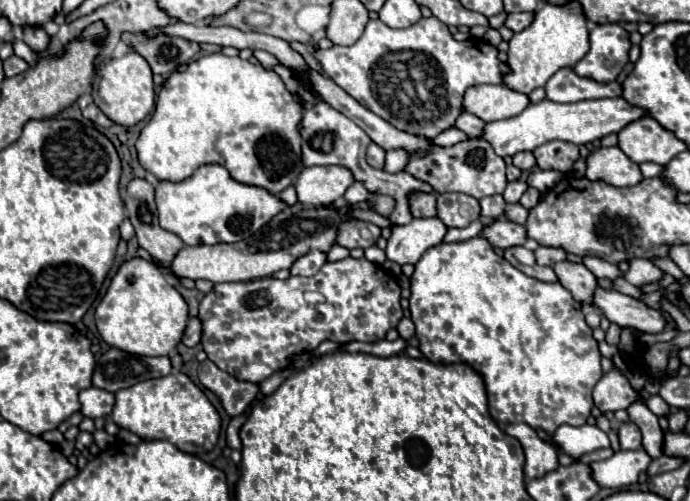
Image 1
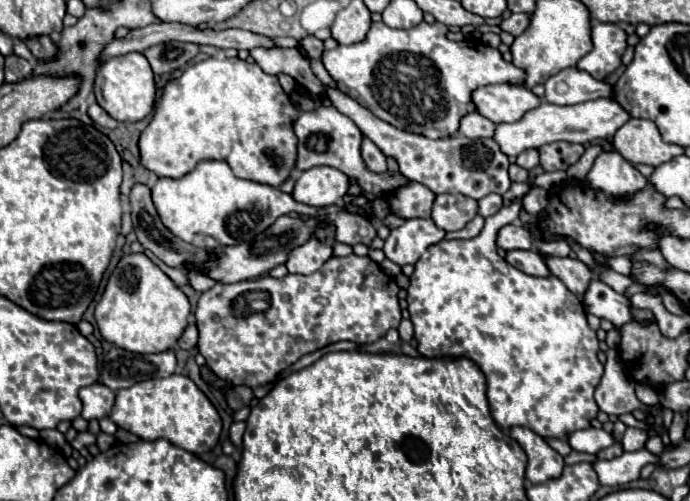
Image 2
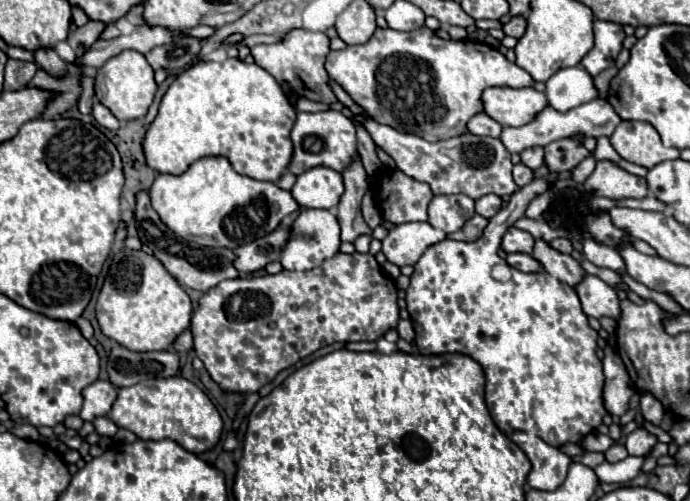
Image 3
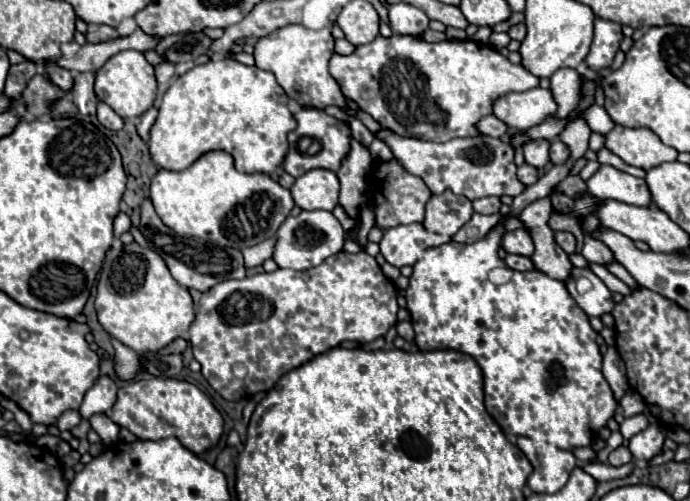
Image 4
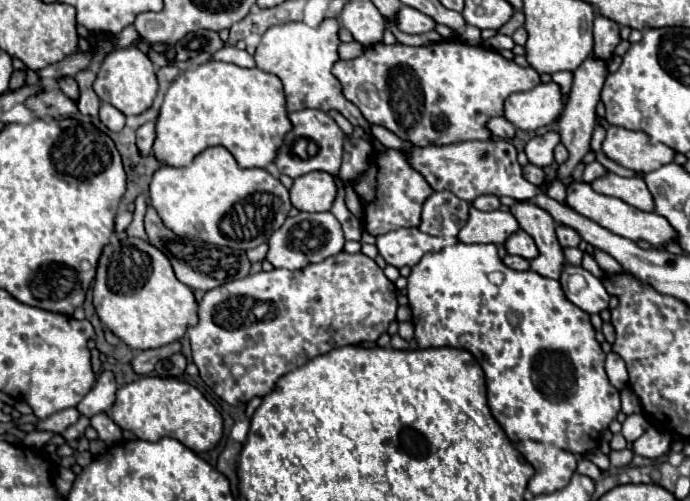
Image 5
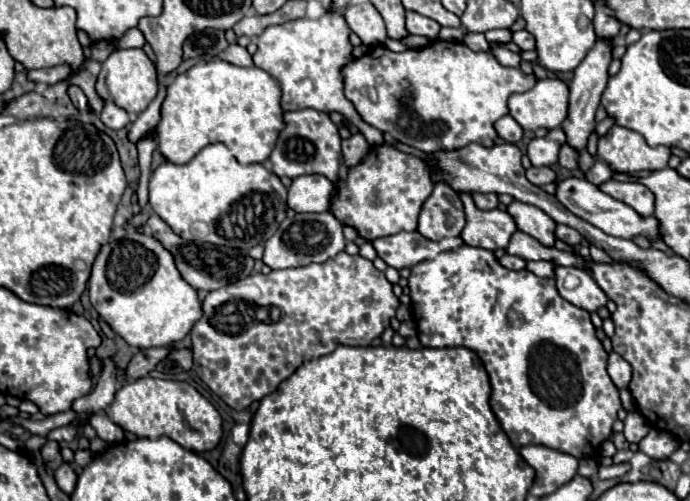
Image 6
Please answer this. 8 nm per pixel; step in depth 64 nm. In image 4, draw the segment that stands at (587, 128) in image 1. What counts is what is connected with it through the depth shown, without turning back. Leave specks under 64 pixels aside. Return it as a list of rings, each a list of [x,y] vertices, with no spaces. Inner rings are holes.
[[[592,104],[588,110],[584,110],[584,118],[586,118],[588,126],[592,128],[592,132],[608,134],[614,128],[614,122],[606,114],[606,110],[602,106],[596,106],[596,104]],[[548,118],[548,120],[546,120],[546,122],[542,122],[540,126],[534,126],[534,128],[526,130],[524,134],[514,136],[512,146],[516,148],[516,146],[520,146],[520,144],[524,144],[524,142],[528,142],[528,140],[538,140],[538,138],[544,138],[544,140],[554,140],[554,138],[562,132],[564,124],[566,124],[566,120]]]

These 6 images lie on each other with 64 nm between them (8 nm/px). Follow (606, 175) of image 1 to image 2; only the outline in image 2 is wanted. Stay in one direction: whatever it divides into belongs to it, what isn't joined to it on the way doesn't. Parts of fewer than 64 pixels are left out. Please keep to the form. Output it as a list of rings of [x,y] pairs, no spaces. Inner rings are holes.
[[[602,152],[588,172],[586,184],[608,196],[626,196],[644,190],[648,180],[618,152]]]

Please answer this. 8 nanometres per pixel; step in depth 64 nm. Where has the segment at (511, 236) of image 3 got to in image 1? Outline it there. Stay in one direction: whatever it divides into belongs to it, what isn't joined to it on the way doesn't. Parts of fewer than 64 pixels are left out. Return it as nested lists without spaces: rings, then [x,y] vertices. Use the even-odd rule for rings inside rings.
[[[506,218],[496,220],[492,226],[486,226],[482,234],[488,238],[488,242],[496,248],[512,248],[512,246],[524,246],[528,240],[528,232],[524,226],[510,222]]]

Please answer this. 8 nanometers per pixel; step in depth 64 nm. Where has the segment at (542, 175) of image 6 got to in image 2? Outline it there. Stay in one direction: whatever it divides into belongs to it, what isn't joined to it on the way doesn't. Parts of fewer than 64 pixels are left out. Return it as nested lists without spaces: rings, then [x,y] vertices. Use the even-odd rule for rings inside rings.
[[[512,164],[512,166],[510,166],[510,180],[512,180],[512,182],[524,182],[524,184],[530,184],[528,170],[526,170],[526,168],[520,168],[518,164]]]

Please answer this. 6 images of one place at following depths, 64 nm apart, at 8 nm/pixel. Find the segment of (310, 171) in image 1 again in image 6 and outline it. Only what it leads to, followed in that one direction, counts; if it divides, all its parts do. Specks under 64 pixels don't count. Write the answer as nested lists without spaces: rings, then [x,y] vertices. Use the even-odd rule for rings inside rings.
[[[298,176],[288,188],[288,206],[294,212],[324,212],[328,210],[332,192],[334,186],[324,176]]]

